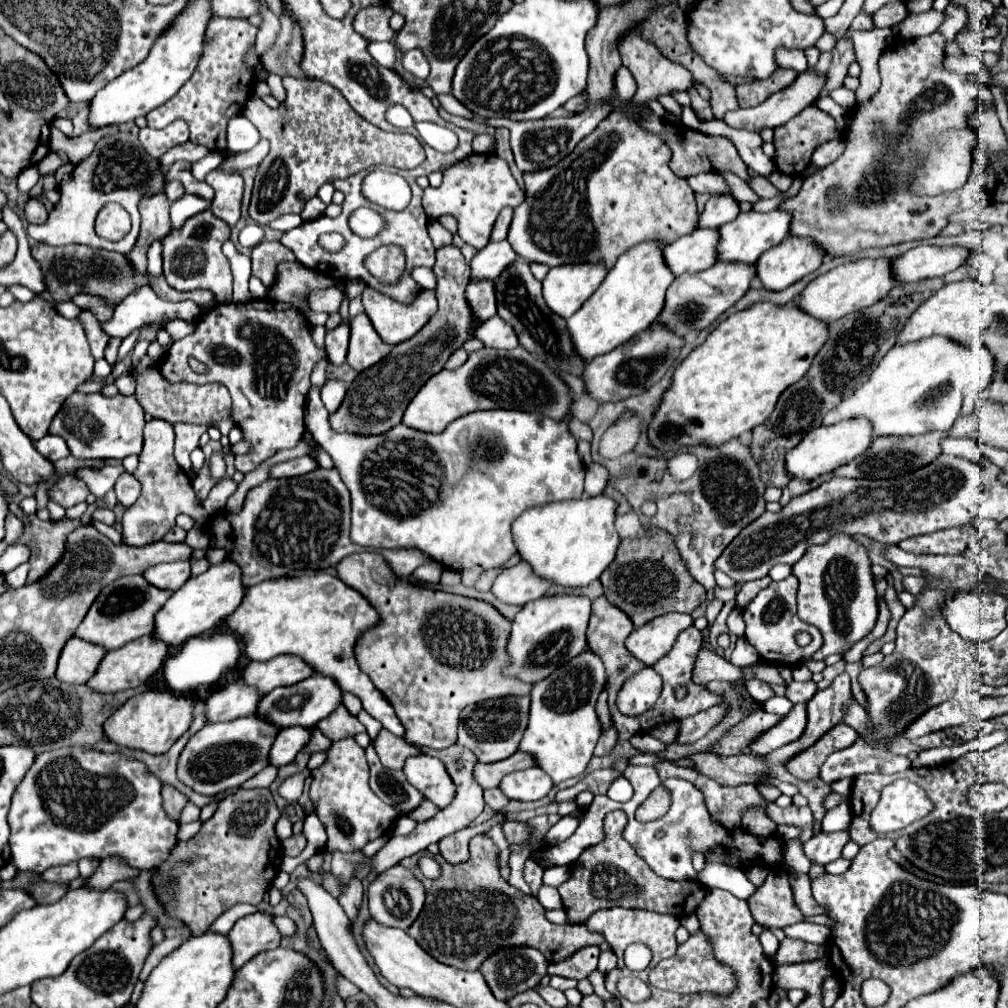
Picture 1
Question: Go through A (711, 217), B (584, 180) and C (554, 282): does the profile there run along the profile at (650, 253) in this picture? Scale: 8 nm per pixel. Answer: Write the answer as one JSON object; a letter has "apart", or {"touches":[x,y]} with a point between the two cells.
{"A":"apart","B":{"touches":[633,247]},"C":{"touches":[590,296]}}

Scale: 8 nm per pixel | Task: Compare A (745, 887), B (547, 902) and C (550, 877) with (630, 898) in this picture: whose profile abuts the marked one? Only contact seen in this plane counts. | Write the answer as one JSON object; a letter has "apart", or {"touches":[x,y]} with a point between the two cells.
{"A":{"touches":[702,884]},"B":{"touches":[561,898]},"C":{"touches":[568,877]}}

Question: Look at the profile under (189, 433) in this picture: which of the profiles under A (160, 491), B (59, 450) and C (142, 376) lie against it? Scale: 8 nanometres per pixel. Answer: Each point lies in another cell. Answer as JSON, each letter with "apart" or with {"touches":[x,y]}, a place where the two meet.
{"A":{"touches":[173,451]},"B":"apart","C":{"touches":[192,423]}}

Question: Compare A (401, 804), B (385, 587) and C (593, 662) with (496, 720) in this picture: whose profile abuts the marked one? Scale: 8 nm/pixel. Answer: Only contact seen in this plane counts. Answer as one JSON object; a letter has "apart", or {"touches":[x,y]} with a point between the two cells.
{"A":"apart","B":{"touches":[478,703]},"C":{"touches":[527,722]}}

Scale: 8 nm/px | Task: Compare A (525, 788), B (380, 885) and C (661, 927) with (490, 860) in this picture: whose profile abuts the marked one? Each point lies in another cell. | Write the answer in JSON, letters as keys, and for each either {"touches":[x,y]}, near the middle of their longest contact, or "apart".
{"A":"apart","B":{"touches":[424,889]},"C":{"touches":[594,931]}}

